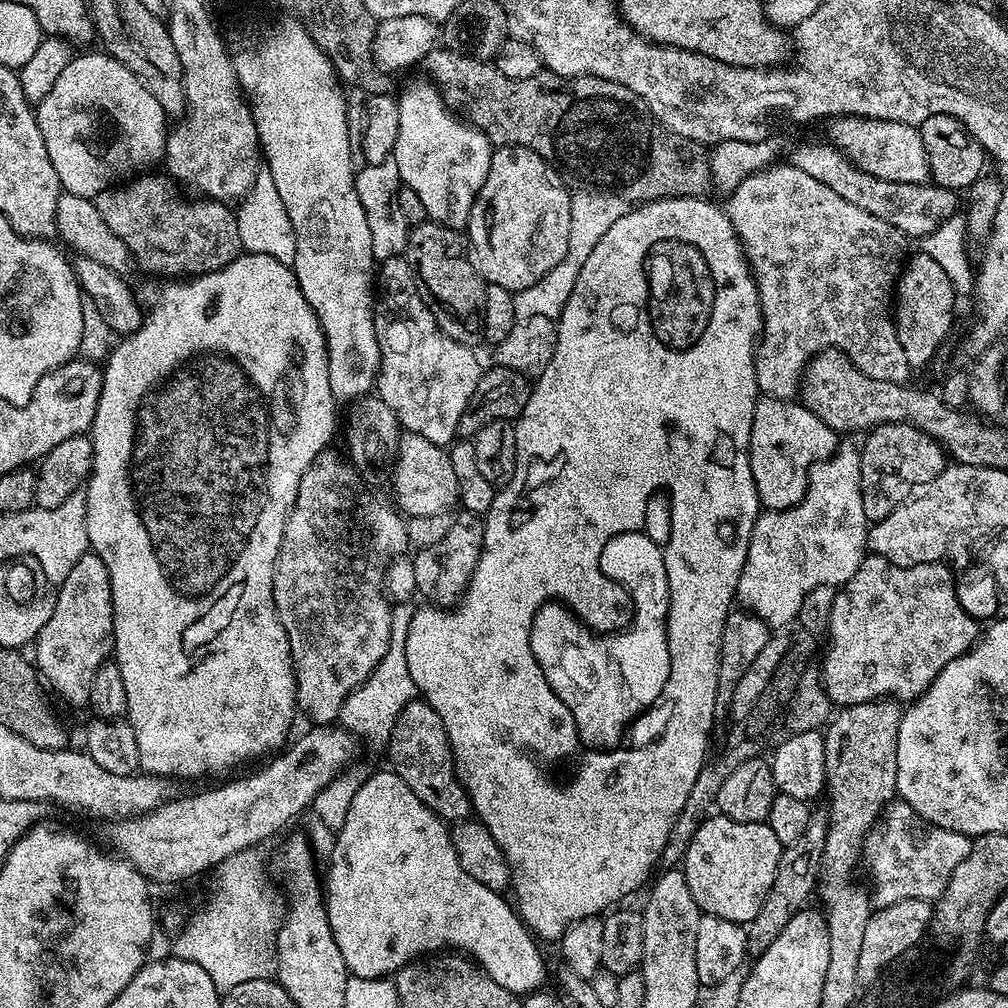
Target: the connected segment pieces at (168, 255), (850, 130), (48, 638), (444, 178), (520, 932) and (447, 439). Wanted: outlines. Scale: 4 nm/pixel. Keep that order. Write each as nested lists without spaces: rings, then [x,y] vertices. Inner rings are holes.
[[[137,175],[94,197],[102,222],[122,240],[133,257],[136,255],[146,271],[172,276],[168,278],[191,278],[218,270],[241,255],[236,213],[225,201],[183,200],[176,193],[177,185],[167,175],[148,175]]]
[[[846,116],[839,124],[840,133],[834,137],[836,147],[852,159],[854,166],[866,170],[866,174],[874,174],[874,178],[886,178],[886,182],[929,183],[932,170],[917,125],[871,120],[869,116]]]
[[[93,551],[82,558],[70,570],[70,574],[59,585],[55,593],[50,622],[42,626],[42,630],[36,635],[34,649],[34,664],[39,675],[46,681],[47,687],[57,692],[68,704],[76,708],[84,708],[90,698],[90,682],[94,682],[94,674],[109,659],[110,645],[113,643],[112,634],[112,587],[110,586],[110,574],[102,562],[102,558]]]
[[[427,78],[412,80],[401,92],[398,92],[398,138],[392,148],[391,159],[395,160],[403,187],[414,190],[426,206],[428,220],[437,224],[445,224],[447,228],[464,230],[468,227],[468,219],[472,213],[474,202],[482,190],[482,182],[486,182],[486,174],[490,174],[490,162],[494,145],[478,129],[465,122],[459,115],[453,114],[440,99],[440,91]]]
[[[376,772],[361,782],[342,830],[335,833],[331,856],[328,880],[326,876],[328,921],[351,975],[371,980],[388,978],[425,954],[455,950],[475,960],[507,992],[537,991],[532,982],[546,958],[536,950],[537,941],[519,912],[504,901],[501,893],[482,886],[462,870],[462,862],[454,854],[449,825],[431,812],[395,772]]]
[[[403,255],[392,256],[379,265],[374,319],[380,347],[380,370],[374,385],[375,391],[382,402],[390,406],[405,431],[422,434],[422,438],[441,446],[451,445],[457,439],[460,419],[478,386],[482,367],[469,345],[454,342],[454,338],[450,338],[438,326],[436,315],[421,293],[418,274]]]

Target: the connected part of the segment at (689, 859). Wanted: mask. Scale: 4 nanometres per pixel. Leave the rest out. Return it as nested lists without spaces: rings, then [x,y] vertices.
[[[712,815],[701,820],[694,838],[690,838],[690,846],[682,861],[686,886],[690,886],[690,894],[694,894],[694,902],[703,915],[726,918],[746,926],[754,914],[762,910],[762,902],[766,902],[766,894],[770,894],[770,886],[774,886],[774,870],[778,870],[782,846],[778,834],[774,834],[767,822],[738,822],[729,816]]]

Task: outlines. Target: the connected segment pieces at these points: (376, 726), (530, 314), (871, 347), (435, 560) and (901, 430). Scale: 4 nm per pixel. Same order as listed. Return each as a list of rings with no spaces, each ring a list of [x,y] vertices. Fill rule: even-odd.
[[[397,601],[392,607],[391,614],[391,630],[388,649],[382,658],[382,662],[378,662],[378,666],[374,666],[374,670],[366,678],[366,682],[362,682],[351,694],[346,698],[346,702],[340,711],[338,721],[339,727],[344,728],[353,736],[364,740],[368,744],[383,745],[392,733],[394,722],[398,718],[398,714],[402,710],[402,706],[406,706],[417,695],[414,682],[410,678],[410,666],[406,666],[406,634],[410,626],[410,619],[413,618],[416,606],[413,601]]]
[[[576,190],[570,198],[570,246],[566,250],[566,258],[550,270],[534,286],[517,292],[514,295],[514,314],[517,320],[522,318],[550,318],[556,320],[562,314],[566,302],[570,302],[570,294],[574,290],[574,282],[578,282],[578,274],[582,274],[582,266],[586,266],[586,258],[594,251],[594,246],[606,235],[606,230],[618,222],[630,211],[629,201],[618,192],[590,192]]]
[[[773,166],[765,168],[762,172],[755,172],[753,176],[746,178],[736,187],[735,191],[727,197],[728,204],[726,203],[728,217],[744,248],[744,256],[748,259],[749,268],[752,269],[752,277],[756,279],[760,309],[764,315],[762,339],[756,346],[757,389],[763,395],[773,396],[779,400],[793,399],[799,393],[800,381],[812,357],[818,355],[819,352],[825,352],[828,348],[836,348],[839,352],[845,352],[854,362],[854,366],[858,366],[858,370],[862,370],[862,374],[866,374],[871,380],[904,384],[907,381],[908,372],[910,373],[910,365],[906,362],[906,353],[902,351],[902,342],[898,342],[894,319],[894,289],[897,287],[900,273],[906,264],[904,233],[890,226],[890,222],[882,222],[882,218],[874,218],[874,214],[866,214],[866,210],[861,210],[859,206],[846,202],[846,198],[834,194],[830,186],[822,186],[818,178],[810,178],[810,174],[802,174],[802,170],[791,166],[780,167]]]
[[[457,511],[453,525],[435,547],[422,548],[411,557],[416,592],[424,595],[429,605],[451,609],[459,604],[460,597],[468,589],[470,578],[476,569],[480,551],[484,549],[484,521],[475,512]]]
[[[880,424],[864,438],[860,450],[860,485],[862,510],[866,510],[869,522],[886,518],[894,506],[901,504],[917,488],[938,478],[946,466],[946,452],[939,442],[909,424]]]

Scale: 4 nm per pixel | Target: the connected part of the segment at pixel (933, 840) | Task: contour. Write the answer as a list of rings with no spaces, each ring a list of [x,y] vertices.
[[[893,802],[884,809],[883,816],[878,821],[878,827],[868,833],[866,841],[866,864],[868,872],[872,875],[872,888],[870,887],[870,900],[876,908],[885,908],[894,902],[903,900],[926,900],[934,902],[939,899],[954,870],[958,870],[958,862],[966,858],[972,849],[972,840],[963,836],[961,832],[939,828],[926,823],[910,805],[903,802]]]

